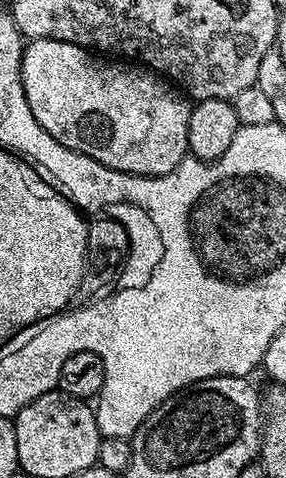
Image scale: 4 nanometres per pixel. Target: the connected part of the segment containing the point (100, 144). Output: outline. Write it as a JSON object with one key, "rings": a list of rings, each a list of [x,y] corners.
{"rings":[[[58,39],[32,40],[24,48],[21,57],[21,80],[27,97],[27,105],[31,105],[31,113],[35,113],[35,121],[39,121],[39,125],[43,125],[43,129],[47,129],[47,133],[51,133],[51,137],[55,137],[55,141],[59,141],[67,149],[78,151],[81,155],[91,157],[103,164],[104,167],[110,167],[113,171],[125,171],[129,175],[147,175],[150,177],[171,173],[181,164],[181,160],[185,158],[189,151],[187,121],[191,110],[190,100],[180,90],[174,89],[168,82],[162,81],[156,74],[150,73],[140,66],[126,65],[121,61],[104,63],[101,59],[104,58],[98,57],[92,50],[67,41],[59,41]]]}

